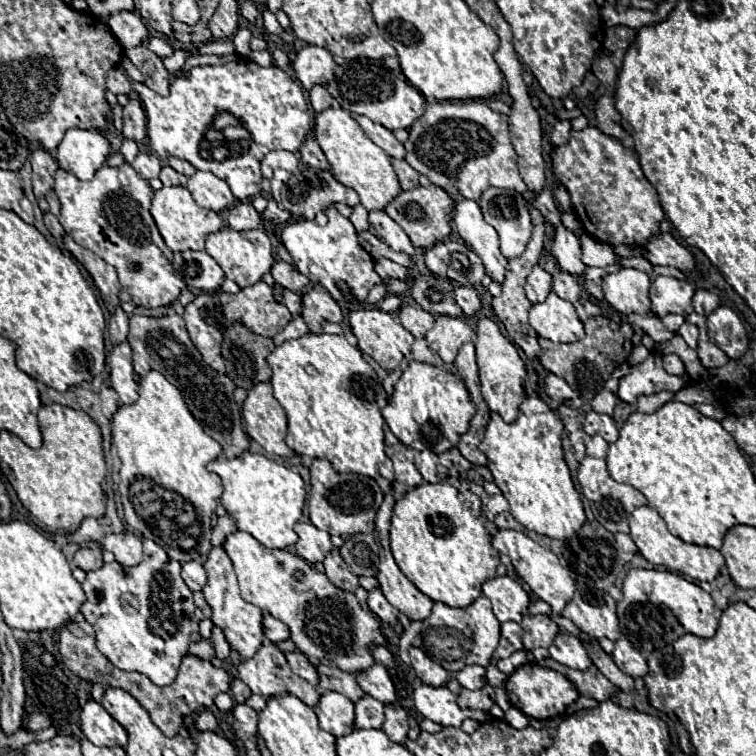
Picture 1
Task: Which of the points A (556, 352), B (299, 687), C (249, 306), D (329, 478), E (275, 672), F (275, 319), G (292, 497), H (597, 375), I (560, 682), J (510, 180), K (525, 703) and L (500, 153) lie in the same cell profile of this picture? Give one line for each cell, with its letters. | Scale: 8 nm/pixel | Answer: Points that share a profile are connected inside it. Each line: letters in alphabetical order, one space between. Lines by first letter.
A H
B E
C F
D
G
I K
J L

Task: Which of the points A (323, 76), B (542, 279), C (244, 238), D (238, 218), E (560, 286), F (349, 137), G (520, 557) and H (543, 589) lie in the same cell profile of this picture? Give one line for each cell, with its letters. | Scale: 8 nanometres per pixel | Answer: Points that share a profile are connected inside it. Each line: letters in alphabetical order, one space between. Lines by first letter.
A
B
C
D
E
F
G H

